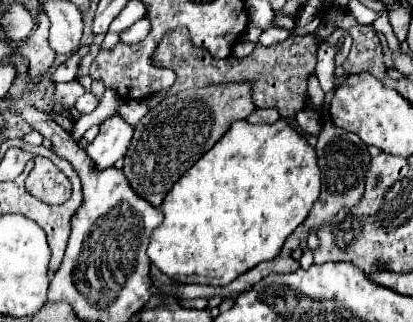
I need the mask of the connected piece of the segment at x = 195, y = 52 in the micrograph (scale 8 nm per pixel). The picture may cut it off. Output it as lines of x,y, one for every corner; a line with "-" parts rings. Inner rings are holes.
177,29
163,37
163,41
157,47
157,53
153,59
157,65
165,65
177,73
177,81
171,89
171,93
179,93
193,87
205,87
205,85
217,85
227,81
251,81
253,85
253,99
257,107
275,107
281,117
295,117
299,109
303,109
303,99
307,93
307,77
313,73
313,57
317,53
317,43
313,41
313,35
291,35
289,39
271,45
261,47
257,45
253,53
245,59
237,57
225,57
215,59
207,53
203,47
195,47
189,39
187,29

